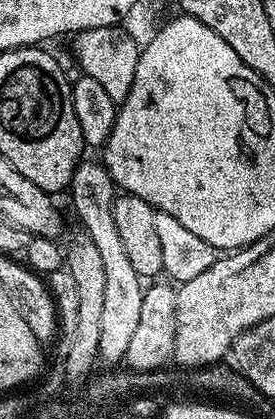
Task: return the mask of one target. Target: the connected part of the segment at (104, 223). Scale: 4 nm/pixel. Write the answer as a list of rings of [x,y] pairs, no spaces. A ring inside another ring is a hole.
[[[89,159],[82,160],[73,176],[72,193],[73,209],[81,220],[80,228],[88,233],[89,238],[95,243],[103,259],[103,268],[107,271],[97,356],[102,366],[104,364],[121,365],[127,355],[130,338],[134,334],[135,327],[138,326],[146,286],[143,284],[143,278],[135,271],[135,267],[131,267],[127,259],[127,251],[123,248],[123,242],[119,240],[119,231],[115,231],[115,219],[111,216],[115,186],[104,164],[97,162],[96,165]]]

